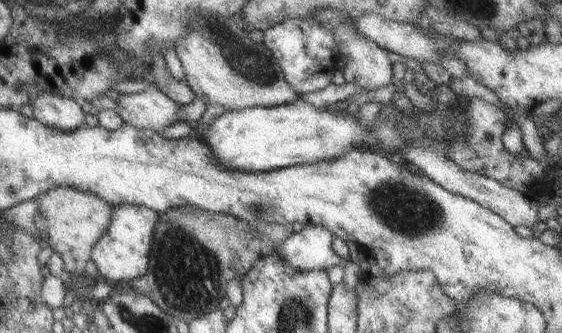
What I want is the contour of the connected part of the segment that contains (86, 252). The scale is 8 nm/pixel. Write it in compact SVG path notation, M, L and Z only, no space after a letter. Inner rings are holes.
M59 187L43 193L38 199L38 207L38 214L42 221L45 221L44 234L47 235L47 245L63 259L66 295L62 306L69 307L74 300L81 298L78 291L85 275L85 265L91 259L91 249L97 239L100 239L100 235L108 229L115 205L92 193Z

